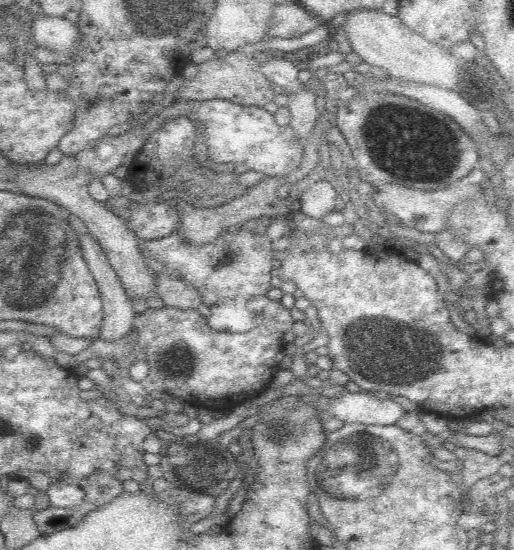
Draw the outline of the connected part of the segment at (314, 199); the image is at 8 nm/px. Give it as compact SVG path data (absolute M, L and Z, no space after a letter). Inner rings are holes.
M320 180L320 182L316 182L314 186L310 186L310 188L302 194L300 206L302 206L302 212L304 212L306 216L322 218L322 216L326 216L334 206L340 206L339 197L340 192L334 189L330 182Z

